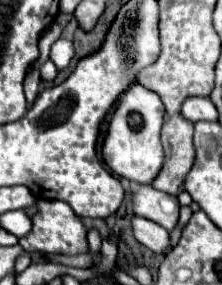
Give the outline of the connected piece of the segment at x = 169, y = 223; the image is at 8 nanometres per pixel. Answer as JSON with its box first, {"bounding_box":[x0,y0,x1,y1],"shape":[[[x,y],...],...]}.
{"bounding_box":[131,184,179,232],"shape":[[[141,184],[131,196],[131,204],[137,216],[153,220],[169,232],[177,226],[179,202],[175,196],[167,196],[165,192],[159,192],[149,184]]]}

